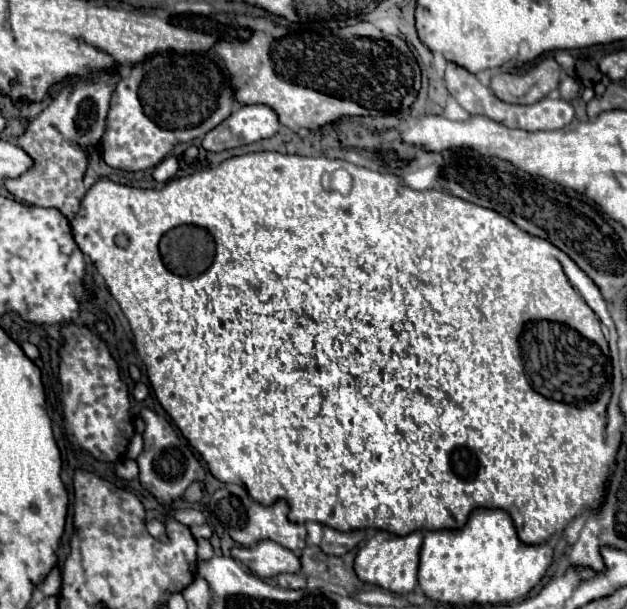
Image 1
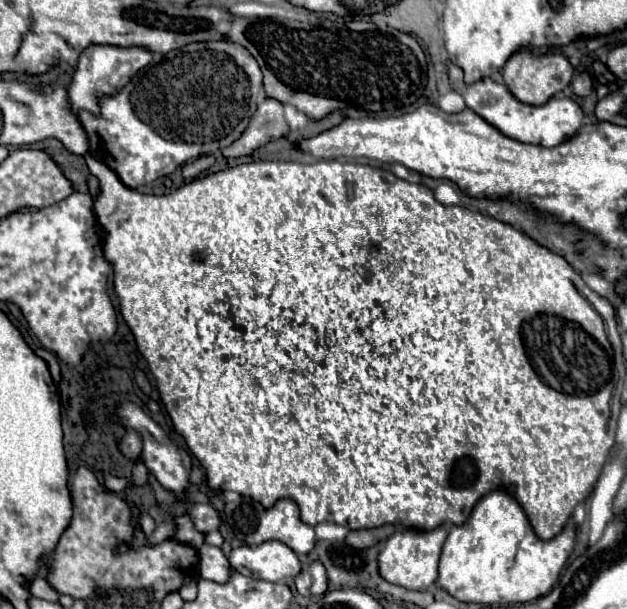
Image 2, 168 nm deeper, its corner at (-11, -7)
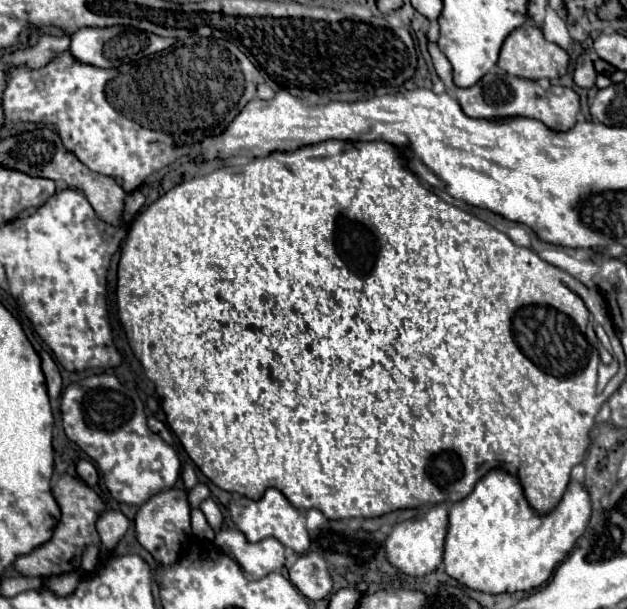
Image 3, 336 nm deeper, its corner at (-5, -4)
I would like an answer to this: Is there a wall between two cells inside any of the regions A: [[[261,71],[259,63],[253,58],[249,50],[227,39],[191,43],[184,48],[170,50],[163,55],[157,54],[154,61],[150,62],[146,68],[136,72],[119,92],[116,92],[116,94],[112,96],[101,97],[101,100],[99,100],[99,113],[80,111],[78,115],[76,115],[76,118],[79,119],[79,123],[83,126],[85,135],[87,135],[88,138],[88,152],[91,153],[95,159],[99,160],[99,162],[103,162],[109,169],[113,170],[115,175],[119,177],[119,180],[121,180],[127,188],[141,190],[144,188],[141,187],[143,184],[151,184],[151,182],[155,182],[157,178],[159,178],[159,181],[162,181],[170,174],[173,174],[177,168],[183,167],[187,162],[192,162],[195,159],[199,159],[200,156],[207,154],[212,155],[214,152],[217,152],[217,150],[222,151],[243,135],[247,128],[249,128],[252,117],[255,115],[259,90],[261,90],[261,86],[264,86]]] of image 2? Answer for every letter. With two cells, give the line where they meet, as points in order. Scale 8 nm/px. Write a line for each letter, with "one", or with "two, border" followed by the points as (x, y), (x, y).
A: one

